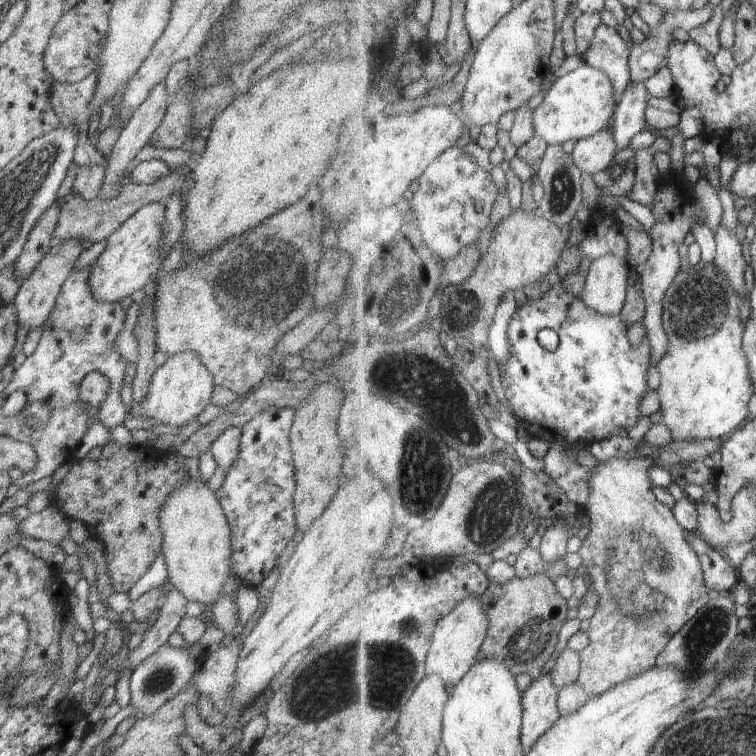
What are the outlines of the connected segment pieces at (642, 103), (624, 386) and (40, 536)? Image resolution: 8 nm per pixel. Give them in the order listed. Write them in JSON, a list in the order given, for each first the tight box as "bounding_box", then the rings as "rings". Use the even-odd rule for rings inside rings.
[{"bounding_box":[612,82,650,149],"rings":[[[634,82],[626,88],[622,98],[619,100],[617,116],[614,117],[612,130],[618,138],[618,148],[625,149],[632,144],[632,140],[640,132],[648,131],[648,103],[650,90],[646,82]]]},{"bounding_box":[501,281,654,447],"rings":[[[563,281],[552,286],[544,296],[530,298],[524,306],[519,307],[510,326],[512,356],[506,375],[501,380],[514,416],[532,438],[584,447],[620,436],[623,431],[628,432],[644,417],[640,402],[652,390],[648,388],[647,380],[648,369],[654,364],[654,348],[650,334],[646,334],[640,346],[634,346],[630,340],[630,322],[626,322],[622,314],[610,316],[594,310],[594,306],[590,306],[580,295],[567,292]],[[544,328],[552,328],[559,335],[560,344],[554,352],[538,342],[538,334]]]},{"bounding_box":[18,505,69,544],"rings":[[[56,505],[48,506],[38,514],[29,513],[27,516],[22,516],[18,524],[20,534],[40,542],[59,544],[61,540],[69,537],[69,520]]]}]

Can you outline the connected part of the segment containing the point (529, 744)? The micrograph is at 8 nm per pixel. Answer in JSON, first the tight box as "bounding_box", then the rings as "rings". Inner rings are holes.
{"bounding_box":[522,672,561,750],"rings":[[[552,672],[539,676],[525,691],[525,725],[522,742],[525,750],[532,750],[537,742],[561,720],[561,690]]]}

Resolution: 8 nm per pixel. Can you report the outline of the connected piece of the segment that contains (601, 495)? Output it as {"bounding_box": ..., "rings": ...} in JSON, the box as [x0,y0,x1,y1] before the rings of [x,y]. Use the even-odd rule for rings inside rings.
{"bounding_box":[579,458,713,699],"rings":[[[612,458],[602,461],[590,480],[592,498],[586,507],[591,517],[591,532],[579,553],[583,564],[589,566],[589,589],[597,591],[601,598],[595,615],[591,618],[588,634],[590,646],[582,654],[580,686],[590,694],[590,699],[606,694],[614,686],[642,676],[658,664],[658,657],[713,598],[707,586],[705,567],[701,554],[690,542],[689,533],[678,522],[675,510],[658,498],[655,484],[650,478],[654,460],[646,458]]]}

